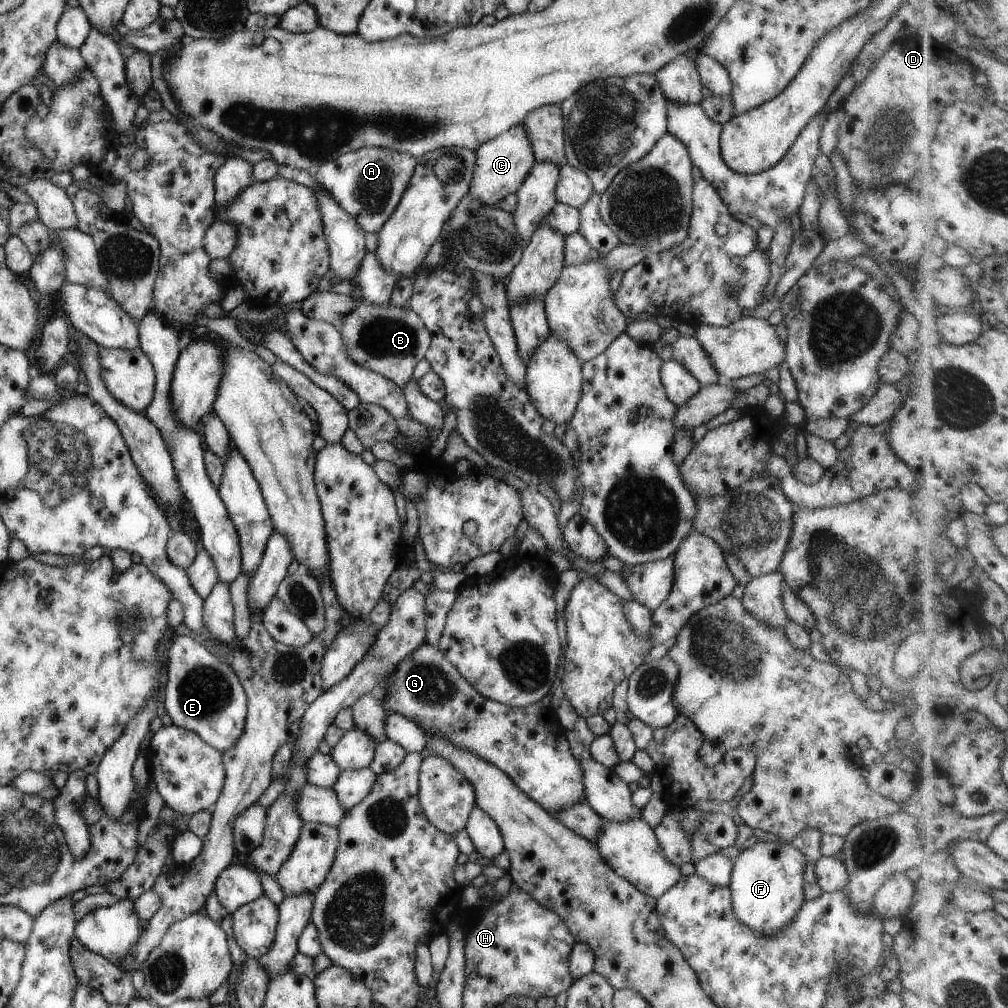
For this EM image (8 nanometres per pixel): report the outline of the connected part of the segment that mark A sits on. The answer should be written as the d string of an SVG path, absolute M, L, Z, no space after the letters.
M362 147L325 162L314 173L314 179L364 232L377 233L397 207L417 162L409 154L392 149Z

